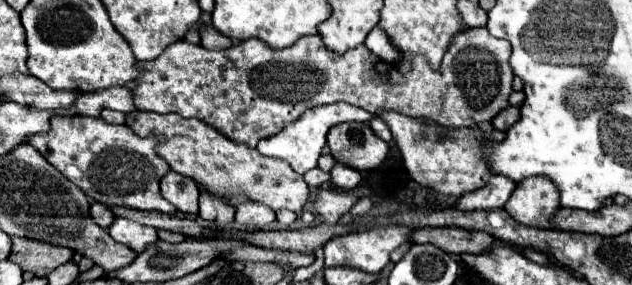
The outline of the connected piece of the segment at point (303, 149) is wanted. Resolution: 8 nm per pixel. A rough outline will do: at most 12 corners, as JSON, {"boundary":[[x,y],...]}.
{"boundary":[[345,102],[307,110],[257,150],[305,174],[317,166],[327,132],[371,114]]}

